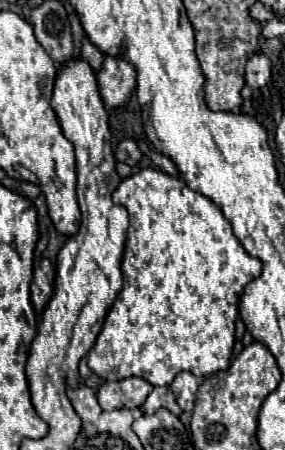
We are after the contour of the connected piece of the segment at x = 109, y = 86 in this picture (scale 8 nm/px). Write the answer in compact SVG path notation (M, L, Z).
M104 55L102 69L96 75L102 99L108 107L122 107L136 89L136 69L120 55Z

